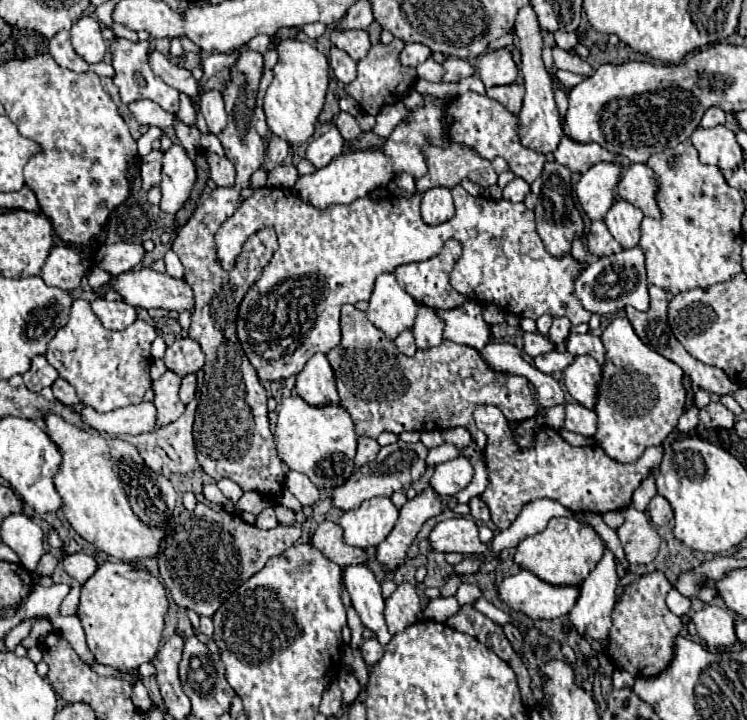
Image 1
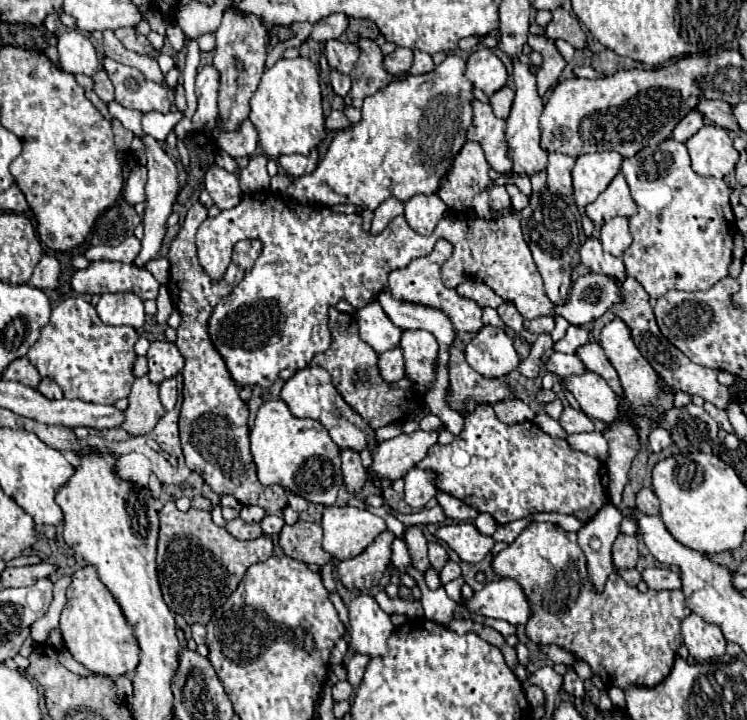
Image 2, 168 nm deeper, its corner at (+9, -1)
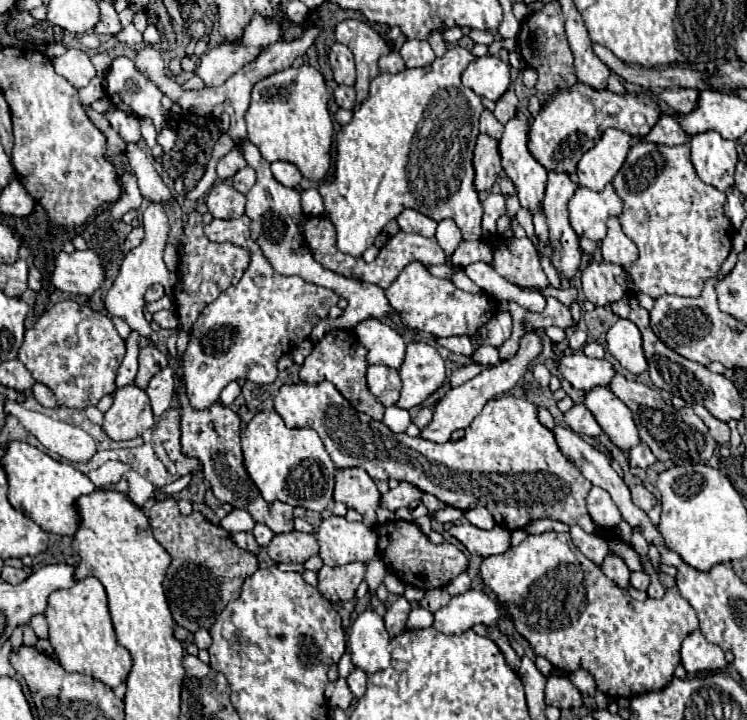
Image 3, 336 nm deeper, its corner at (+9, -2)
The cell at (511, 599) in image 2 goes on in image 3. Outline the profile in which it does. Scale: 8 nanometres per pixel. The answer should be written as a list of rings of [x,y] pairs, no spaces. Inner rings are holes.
[[[467,590],[465,594],[453,596],[447,606],[433,614],[433,628],[443,634],[461,634],[475,624],[497,626],[497,622],[507,616],[505,608],[491,600],[485,592]]]

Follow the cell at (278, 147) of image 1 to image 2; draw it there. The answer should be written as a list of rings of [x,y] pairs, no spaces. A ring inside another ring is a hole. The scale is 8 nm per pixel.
[[[253,155],[249,165],[239,173],[241,191],[269,191],[269,175],[267,175],[267,157]]]

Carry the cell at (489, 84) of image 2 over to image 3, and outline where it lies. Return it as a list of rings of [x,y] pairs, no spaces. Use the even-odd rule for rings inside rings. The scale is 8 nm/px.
[[[495,56],[475,58],[463,72],[463,84],[477,96],[497,102],[509,88],[509,66]]]

